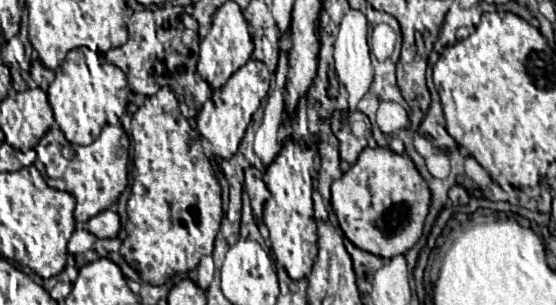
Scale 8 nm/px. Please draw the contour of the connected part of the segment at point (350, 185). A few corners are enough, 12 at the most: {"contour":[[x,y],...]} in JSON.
{"contour":[[366,146],[332,184],[344,236],[386,260],[418,242],[428,184]]}

